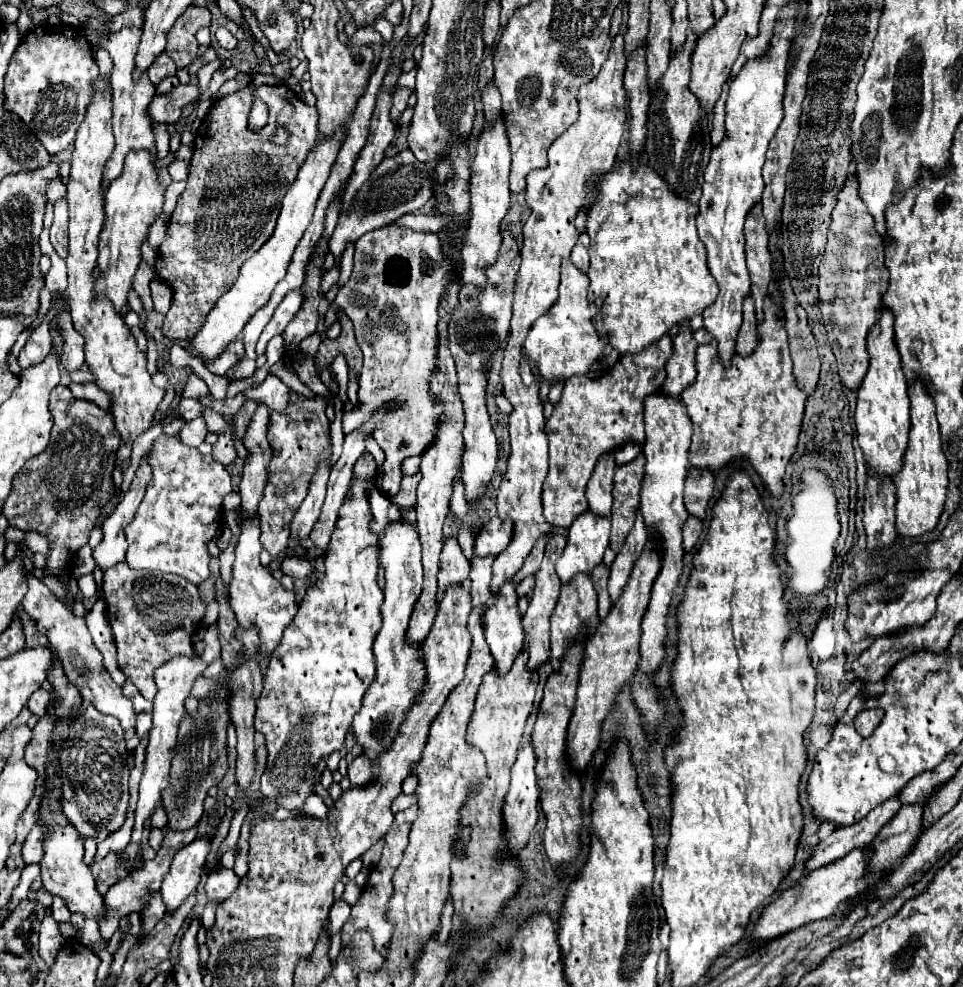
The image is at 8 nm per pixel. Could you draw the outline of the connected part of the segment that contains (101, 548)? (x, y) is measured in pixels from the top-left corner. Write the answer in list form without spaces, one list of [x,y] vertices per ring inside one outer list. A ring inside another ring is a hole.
[[[142,461],[138,467],[138,475],[134,477],[124,499],[118,503],[114,513],[102,523],[102,541],[92,551],[92,557],[102,571],[122,563],[126,557],[128,543],[126,543],[124,529],[126,529],[128,521],[132,521],[132,517],[144,497],[144,485],[148,483],[148,477],[150,477],[148,465],[144,465],[144,461]]]

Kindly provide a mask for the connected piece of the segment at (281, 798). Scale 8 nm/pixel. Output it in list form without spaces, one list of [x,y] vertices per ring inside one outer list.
[[[356,481],[352,485],[352,499],[344,501],[344,505],[340,507],[340,525],[336,525],[332,545],[328,545],[324,579],[318,579],[316,589],[312,589],[312,593],[306,593],[306,597],[300,601],[296,617],[284,629],[264,675],[264,691],[256,701],[254,723],[256,731],[266,737],[268,749],[268,763],[260,779],[260,789],[268,801],[276,803],[282,809],[288,809],[296,819],[310,817],[304,813],[304,801],[314,795],[314,791],[310,789],[316,781],[320,781],[328,757],[344,747],[352,717],[360,709],[362,697],[374,681],[376,673],[372,643],[382,625],[380,605],[384,597],[376,583],[378,537],[368,529],[372,515],[366,489],[372,485],[374,483]]]

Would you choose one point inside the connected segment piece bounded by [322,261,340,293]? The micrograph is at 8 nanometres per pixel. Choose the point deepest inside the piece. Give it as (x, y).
(331, 277)

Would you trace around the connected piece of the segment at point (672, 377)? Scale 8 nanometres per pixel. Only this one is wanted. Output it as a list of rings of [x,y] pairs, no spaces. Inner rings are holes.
[[[688,321],[680,327],[680,333],[674,337],[674,353],[666,365],[666,381],[662,385],[662,395],[678,399],[680,393],[696,381],[696,347]]]

